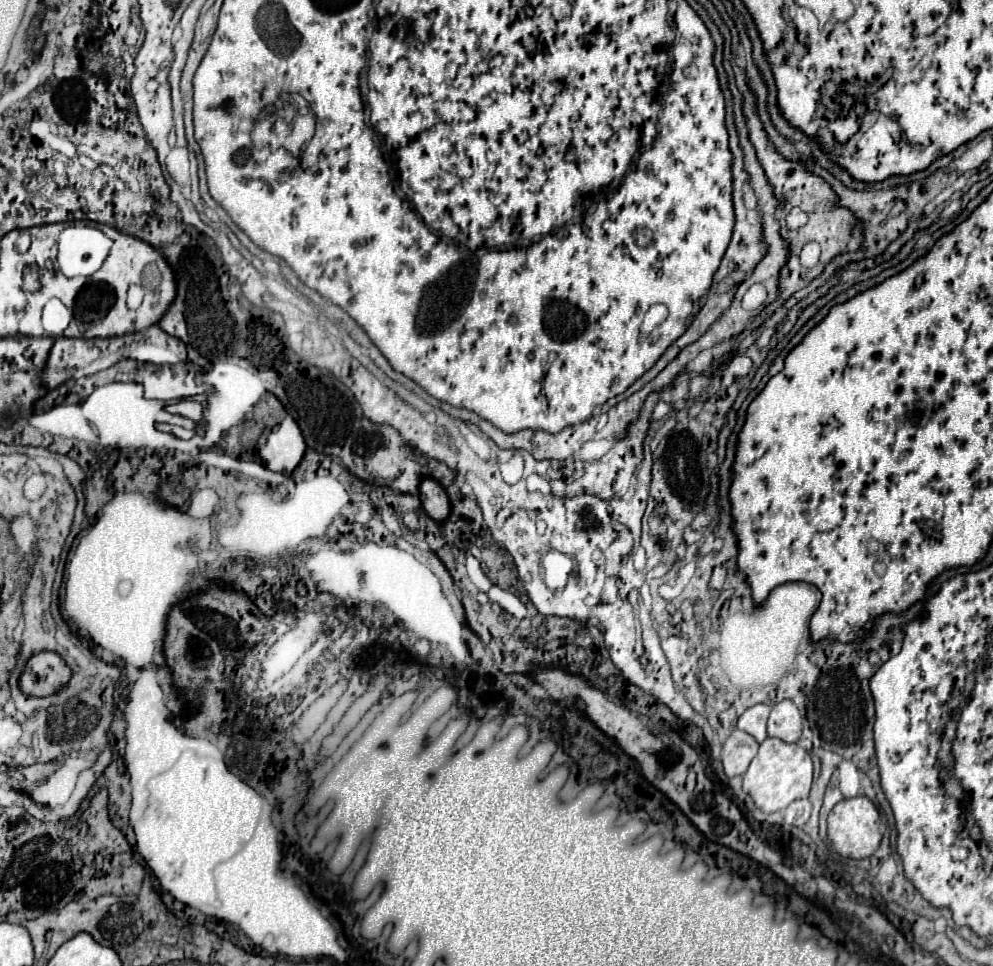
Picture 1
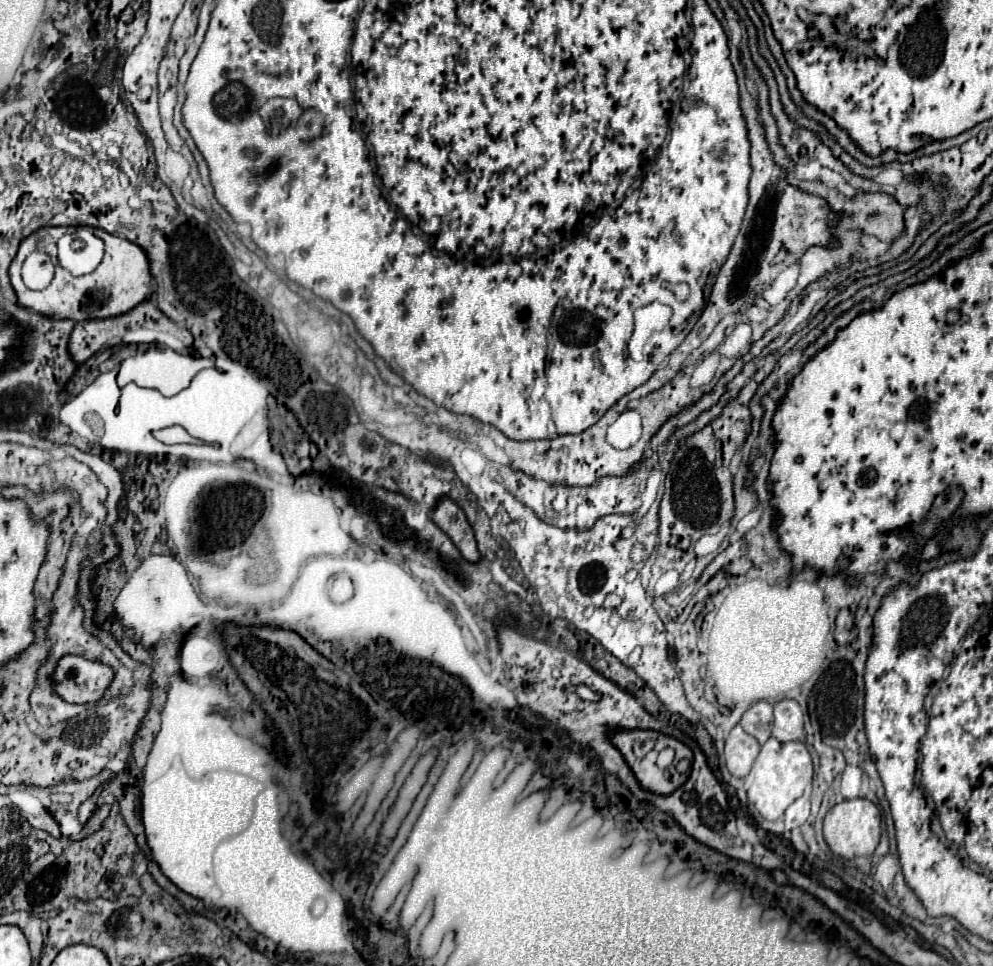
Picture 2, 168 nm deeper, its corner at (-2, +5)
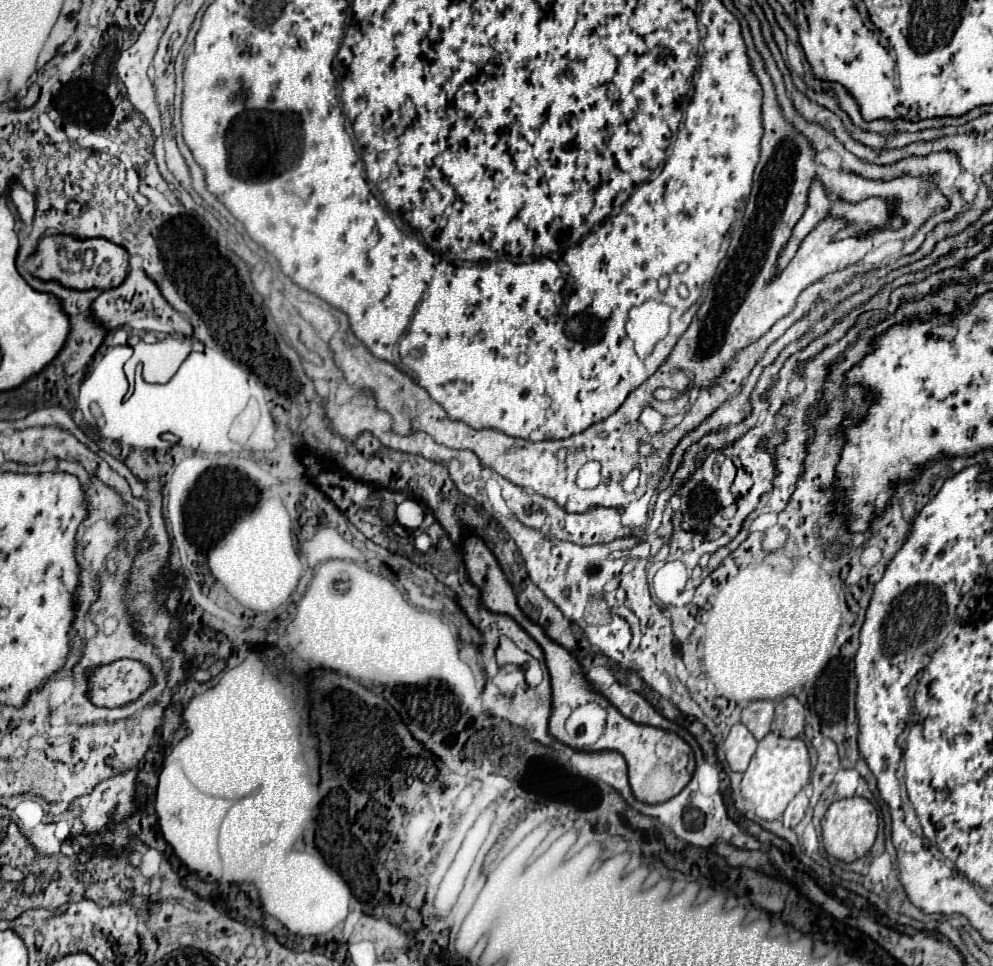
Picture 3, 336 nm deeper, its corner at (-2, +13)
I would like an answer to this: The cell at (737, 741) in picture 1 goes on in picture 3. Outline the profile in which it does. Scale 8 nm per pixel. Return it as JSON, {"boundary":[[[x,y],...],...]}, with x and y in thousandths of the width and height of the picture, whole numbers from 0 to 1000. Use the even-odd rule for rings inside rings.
{"boundary":[[[748,748],[738,751],[738,755],[734,757],[730,769],[730,782],[732,782],[732,790],[738,798],[748,800],[760,780],[762,773],[762,765],[754,759],[754,755]]]}

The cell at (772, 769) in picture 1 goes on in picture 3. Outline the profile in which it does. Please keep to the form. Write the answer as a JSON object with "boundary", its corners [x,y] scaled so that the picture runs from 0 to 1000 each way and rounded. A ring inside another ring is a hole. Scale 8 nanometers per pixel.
{"boundary":[[[772,759],[764,771],[762,777],[754,790],[754,796],[748,800],[746,821],[752,829],[758,831],[760,844],[770,850],[780,850],[789,844],[797,827],[815,813],[817,804],[817,790],[815,790],[815,777],[809,769],[809,765],[791,765],[780,759]]]}

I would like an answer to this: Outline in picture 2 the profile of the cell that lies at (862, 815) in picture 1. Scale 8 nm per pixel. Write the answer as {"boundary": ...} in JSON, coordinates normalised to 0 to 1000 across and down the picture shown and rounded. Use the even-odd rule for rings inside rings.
{"boundary":[[[869,825],[847,829],[833,842],[829,862],[831,862],[833,875],[839,883],[853,887],[853,889],[859,889],[859,887],[865,887],[865,885],[875,887],[875,885],[879,885],[879,881],[885,875],[887,842],[881,835],[881,831],[877,831],[875,827],[869,827]]]}

